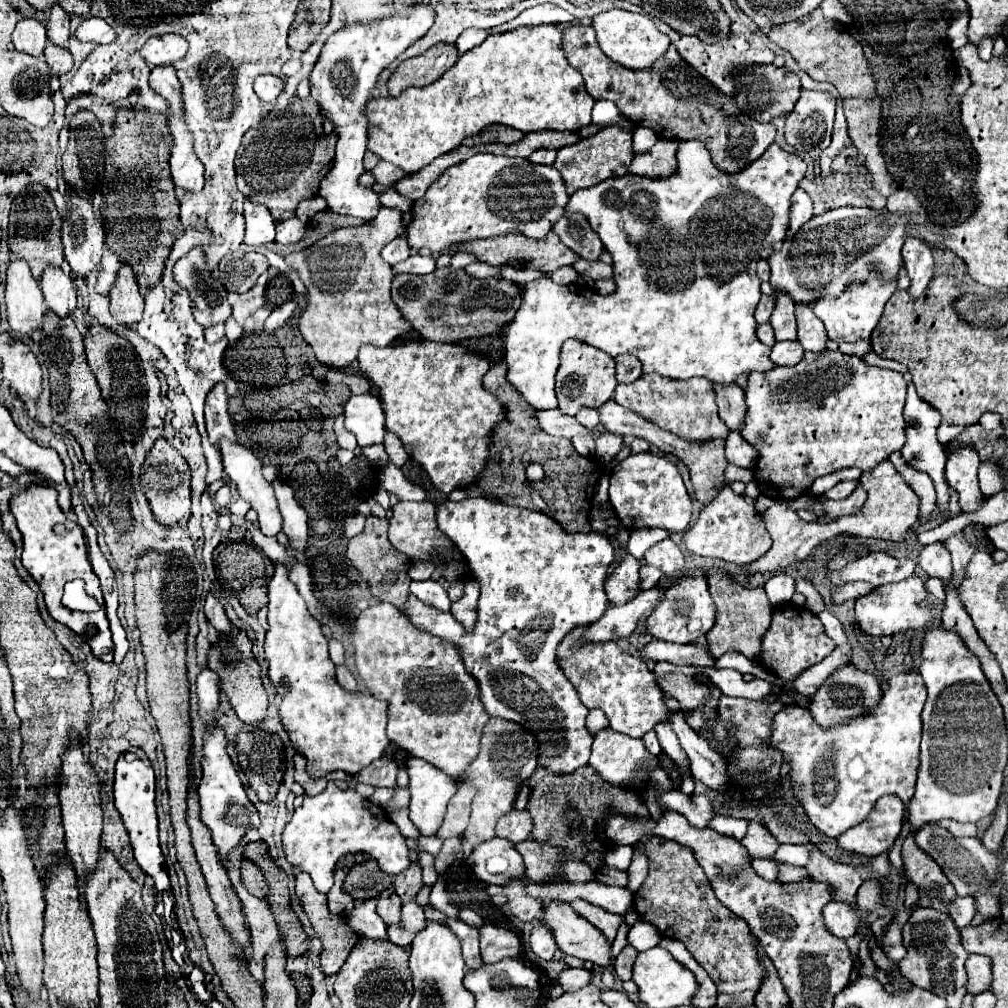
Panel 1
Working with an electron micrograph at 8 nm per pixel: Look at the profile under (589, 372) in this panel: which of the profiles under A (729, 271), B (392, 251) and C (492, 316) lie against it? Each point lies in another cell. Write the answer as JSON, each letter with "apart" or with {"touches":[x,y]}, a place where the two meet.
{"A":{"touches":[559,358]},"B":"apart","C":"apart"}

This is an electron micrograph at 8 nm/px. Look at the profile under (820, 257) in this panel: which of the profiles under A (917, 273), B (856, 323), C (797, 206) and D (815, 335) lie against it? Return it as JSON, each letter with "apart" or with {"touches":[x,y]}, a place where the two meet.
{"A":{"touches":[902,252]},"B":{"touches":[854,284]},"C":{"touches":[802,224]},"D":{"touches":[804,303]}}

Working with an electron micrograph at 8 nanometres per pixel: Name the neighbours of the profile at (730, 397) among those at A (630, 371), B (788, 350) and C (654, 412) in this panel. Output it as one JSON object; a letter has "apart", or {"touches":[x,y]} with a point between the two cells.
{"A":"apart","B":"apart","C":{"touches":[717,408]}}

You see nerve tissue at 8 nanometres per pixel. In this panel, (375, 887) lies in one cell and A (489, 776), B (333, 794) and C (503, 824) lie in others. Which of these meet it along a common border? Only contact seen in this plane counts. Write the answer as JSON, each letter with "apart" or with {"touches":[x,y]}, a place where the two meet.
{"A":"apart","B":{"touches":[380,867]},"C":"apart"}

